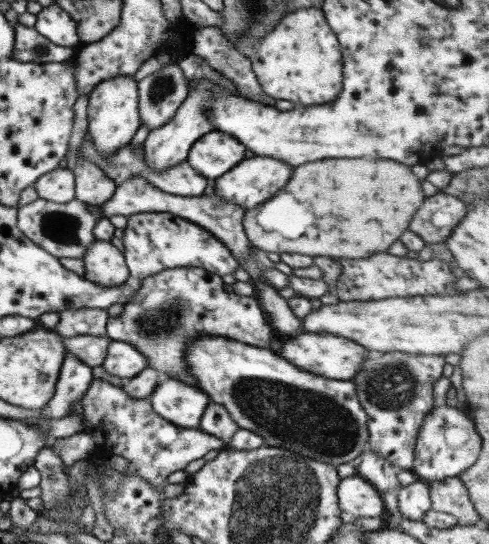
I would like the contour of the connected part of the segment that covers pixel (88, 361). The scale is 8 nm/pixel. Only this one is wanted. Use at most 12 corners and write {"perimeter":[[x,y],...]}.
{"perimeter":[[61,336],[66,353],[92,368],[107,353],[106,336]]}

